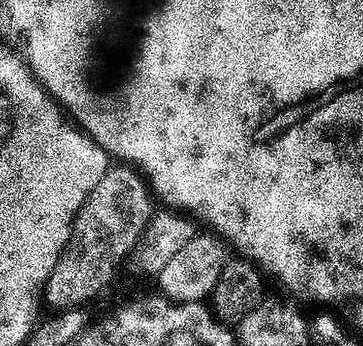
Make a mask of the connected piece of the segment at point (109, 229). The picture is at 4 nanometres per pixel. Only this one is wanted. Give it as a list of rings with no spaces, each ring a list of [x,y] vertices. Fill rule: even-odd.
[[[113,165],[110,171],[98,174],[95,187],[85,193],[85,200],[73,222],[69,243],[63,249],[55,269],[51,269],[51,277],[43,288],[44,306],[53,308],[54,312],[71,311],[84,308],[109,282],[117,271],[117,266],[128,260],[134,245],[141,240],[145,233],[145,226],[149,223],[147,213],[154,213],[155,199],[149,190],[140,171],[128,165]]]

